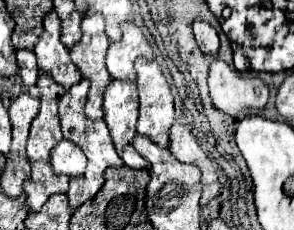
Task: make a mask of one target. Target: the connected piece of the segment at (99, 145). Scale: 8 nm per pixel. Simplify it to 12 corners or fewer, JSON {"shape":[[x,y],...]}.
{"shape":[[88,80],[60,100],[64,138],[88,156],[84,184],[68,190],[76,210],[94,198],[106,168],[124,166],[104,120],[84,114]]}

